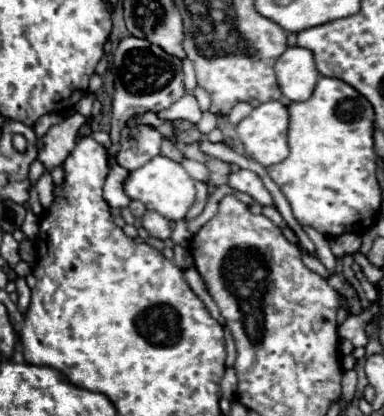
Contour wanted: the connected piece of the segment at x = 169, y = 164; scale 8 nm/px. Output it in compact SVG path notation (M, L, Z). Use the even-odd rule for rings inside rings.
M158 155L154 159L150 159L144 167L130 171L126 181L124 181L124 193L130 199L138 199L146 205L146 209L150 211L158 211L162 217L166 217L168 221L180 221L186 217L188 209L194 203L194 179L184 171L184 167L164 155Z

